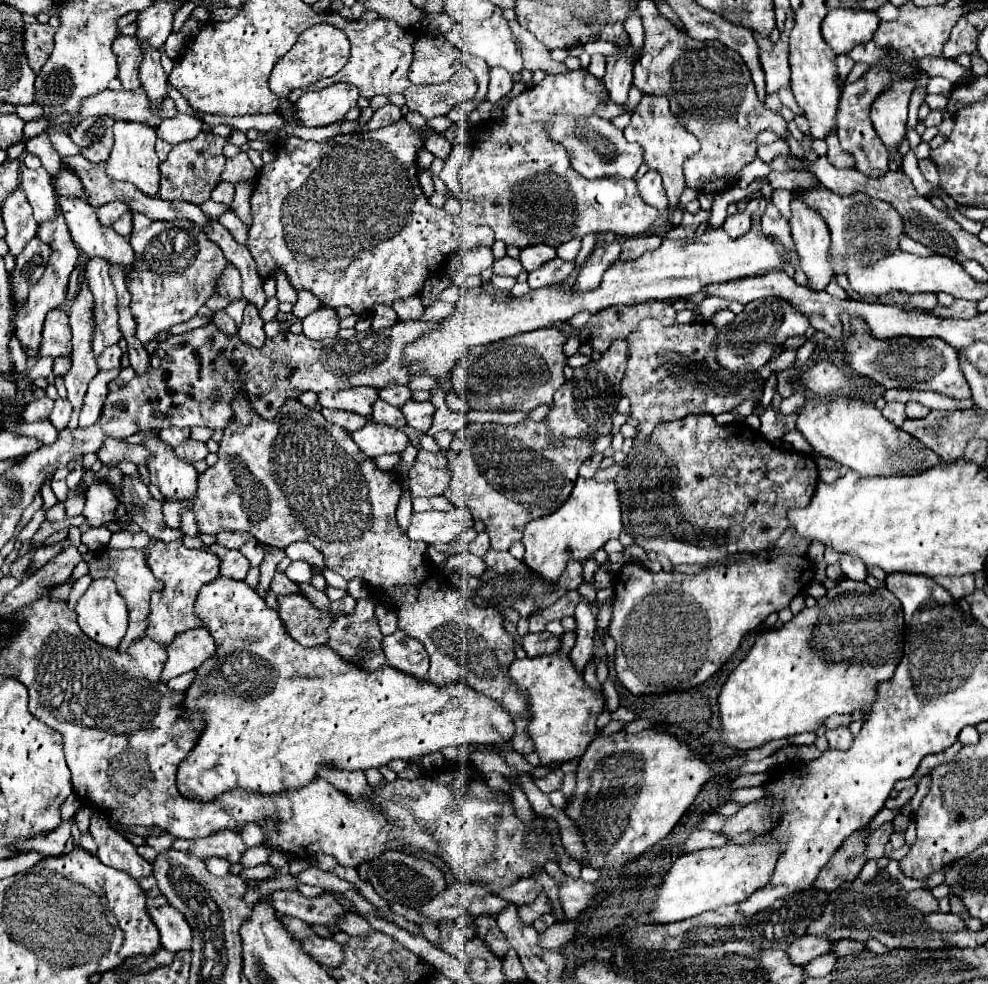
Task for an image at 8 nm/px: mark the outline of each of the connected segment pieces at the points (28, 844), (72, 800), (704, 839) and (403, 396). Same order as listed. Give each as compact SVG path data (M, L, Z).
M69 822L57 826L49 836L35 836L29 840L19 840L15 842L15 850L27 850L27 852L39 852L43 856L57 856L59 852L65 850L65 842L71 838L69 832Z
M72 793L60 807L61 821L65 822L69 820L81 805L79 797L75 793Z
M693 830L687 838L687 842L681 846L681 854L691 854L701 848L715 848L715 846L725 846L725 836L721 832L703 832L703 830Z
M407 386L381 388L381 390L379 390L379 398L385 400L385 402L389 402L389 404L393 404L393 406L397 406L397 408L401 408L405 402L409 402L409 398L411 398L411 390L409 390Z

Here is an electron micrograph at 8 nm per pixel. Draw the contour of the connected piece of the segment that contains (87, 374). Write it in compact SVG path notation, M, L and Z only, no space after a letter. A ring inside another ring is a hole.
M81 278L79 294L69 308L69 324L73 330L71 368L63 376L65 388L67 388L67 400L73 404L75 412L81 412L87 386L89 386L91 378L99 372L97 362L93 358L93 350L91 350L95 322L89 322L89 306L95 306L93 294L89 292L87 280Z

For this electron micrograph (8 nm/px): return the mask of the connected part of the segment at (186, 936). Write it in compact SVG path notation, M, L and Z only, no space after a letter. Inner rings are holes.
M161 906L161 908L149 908L149 916L153 918L155 926L161 934L161 946L177 952L177 950L191 950L193 946L193 930L185 922L183 914L175 910L173 906Z

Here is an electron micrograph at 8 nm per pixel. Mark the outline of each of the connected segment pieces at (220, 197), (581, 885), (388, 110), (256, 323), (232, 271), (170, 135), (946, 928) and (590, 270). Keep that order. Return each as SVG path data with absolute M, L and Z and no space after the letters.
M229 182L217 184L217 188L211 192L211 200L213 200L213 202L219 202L219 204L223 204L223 206L227 206L227 208L231 208L233 196L235 196L235 188L233 188L233 184L229 184Z
M565 876L565 882L559 884L559 898L561 898L561 908L567 918L577 918L579 912L583 912L591 898L597 896L597 888L593 884L583 882L581 878L569 878Z
M385 104L385 106L381 106L373 112L373 118L369 120L367 128L377 130L377 128L383 128L383 126L389 126L389 124L397 122L399 118L401 118L401 110L393 104Z
M249 304L245 308L245 316L243 316L243 324L239 328L239 338L243 342L249 342L251 346L263 346L265 342L265 332L263 332L263 320L259 316L259 310Z
M229 266L229 270L225 270L225 274L221 274L219 284L217 284L217 292L231 302L237 302L243 298L241 296L241 276L235 266Z
M177 114L177 118L167 118L159 124L157 136L169 144L179 144L195 138L203 130L211 130L211 126L205 124L197 114Z
M929 912L923 914L923 920L929 928L937 930L937 932L957 932L957 930L965 930L965 924L959 916L955 914L943 914L943 912Z
M613 240L611 244L605 244L605 246L597 246L591 256L587 258L587 262L579 268L579 274L577 274L577 290L579 292L585 292L585 290L593 290L601 284L601 278L605 274L605 270L617 262L619 258L619 252L621 252L621 244L619 240Z

